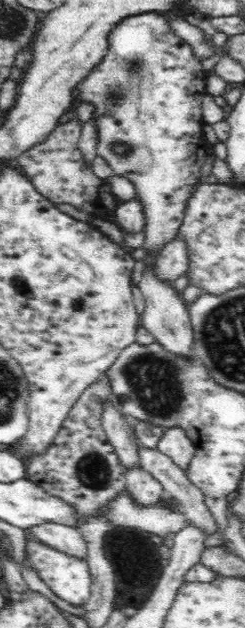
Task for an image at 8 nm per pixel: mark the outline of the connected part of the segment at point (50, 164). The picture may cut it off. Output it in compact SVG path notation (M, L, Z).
M75 118L73 120L66 119L47 136L45 142L23 152L17 164L23 168L26 178L31 180L34 188L52 203L71 204L71 206L93 216L98 216L100 219L111 218L124 201L113 193L107 180L97 178L93 167L91 167L92 164L82 154L79 142L84 124L85 122Z

